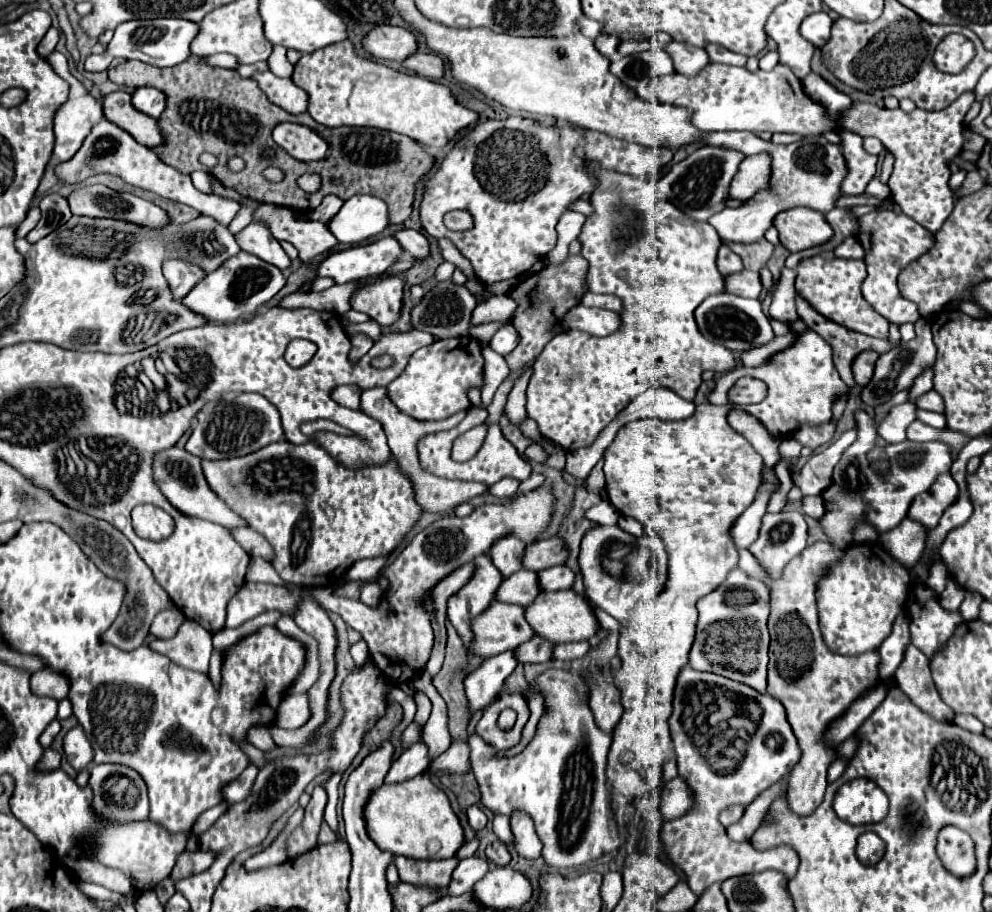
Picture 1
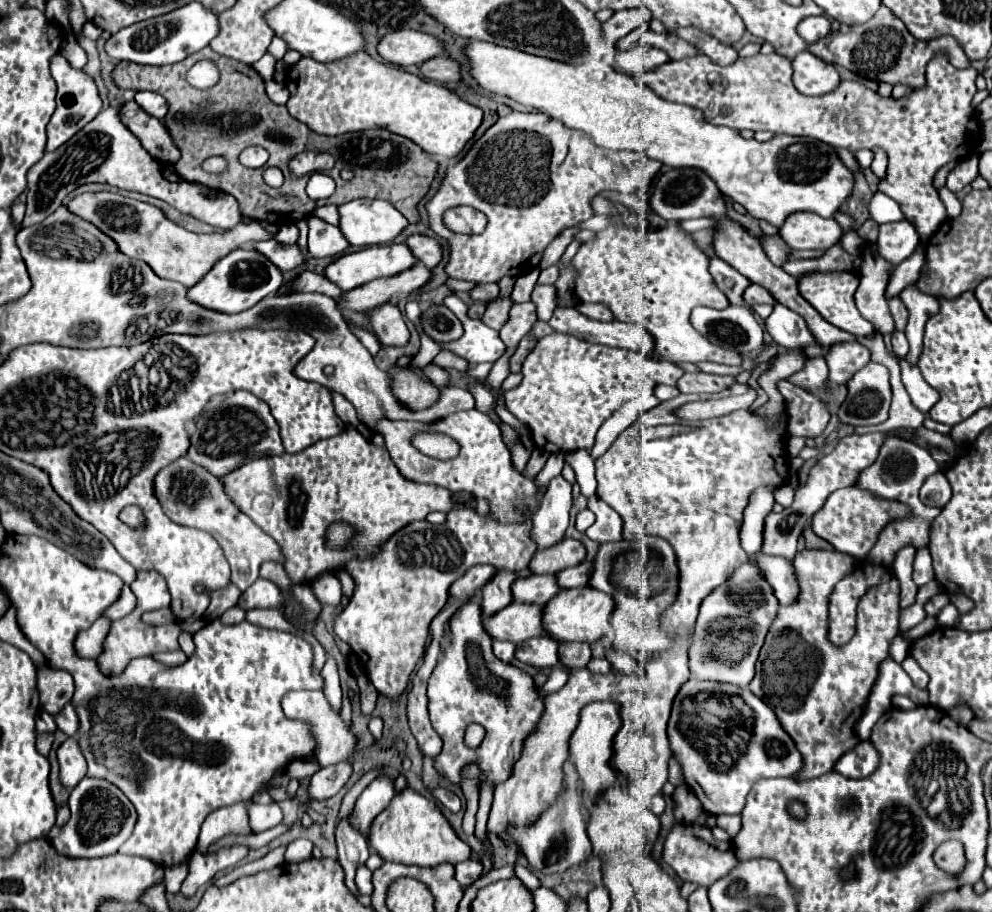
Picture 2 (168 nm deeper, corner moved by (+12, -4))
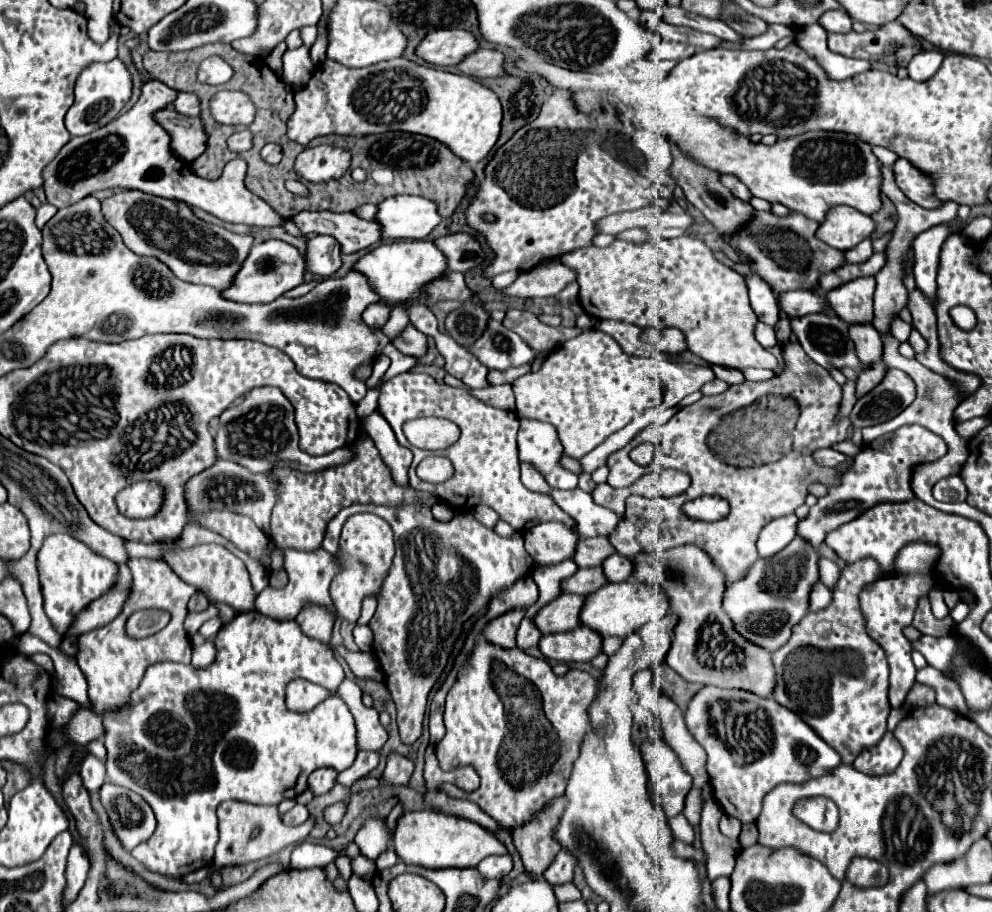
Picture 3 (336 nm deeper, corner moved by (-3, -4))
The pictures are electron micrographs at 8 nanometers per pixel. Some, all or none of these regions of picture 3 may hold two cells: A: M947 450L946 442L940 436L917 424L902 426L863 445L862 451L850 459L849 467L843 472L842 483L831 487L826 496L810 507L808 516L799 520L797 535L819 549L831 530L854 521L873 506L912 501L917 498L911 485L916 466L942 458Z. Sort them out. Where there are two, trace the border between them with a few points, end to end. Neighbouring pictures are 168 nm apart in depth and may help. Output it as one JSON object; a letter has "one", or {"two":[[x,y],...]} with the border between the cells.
{"A":"one"}

